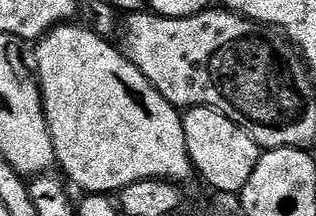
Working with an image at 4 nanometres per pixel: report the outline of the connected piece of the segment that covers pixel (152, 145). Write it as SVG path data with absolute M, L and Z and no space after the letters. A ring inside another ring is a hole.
M64 24L55 26L39 39L33 66L39 79L45 116L55 149L58 169L72 187L88 190L88 195L114 195L129 184L158 178L183 184L193 174L191 157L185 144L183 114L141 71L134 66L122 49L96 34L86 25Z

